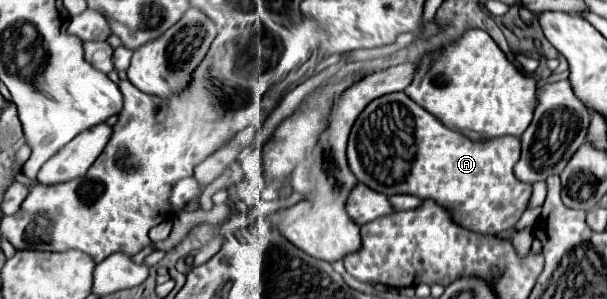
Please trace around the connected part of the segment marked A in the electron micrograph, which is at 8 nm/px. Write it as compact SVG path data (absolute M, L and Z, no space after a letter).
M403 91L389 93L371 101L357 117L347 147L349 167L359 179L359 183L385 195L405 193L419 199L433 199L437 205L449 211L451 219L459 227L481 235L501 235L503 231L511 229L527 207L527 201L531 197L531 185L521 185L521 181L513 177L513 165L517 163L519 153L521 143L517 137L471 141L459 131L445 127L429 111L421 109L421 105L411 101Z

